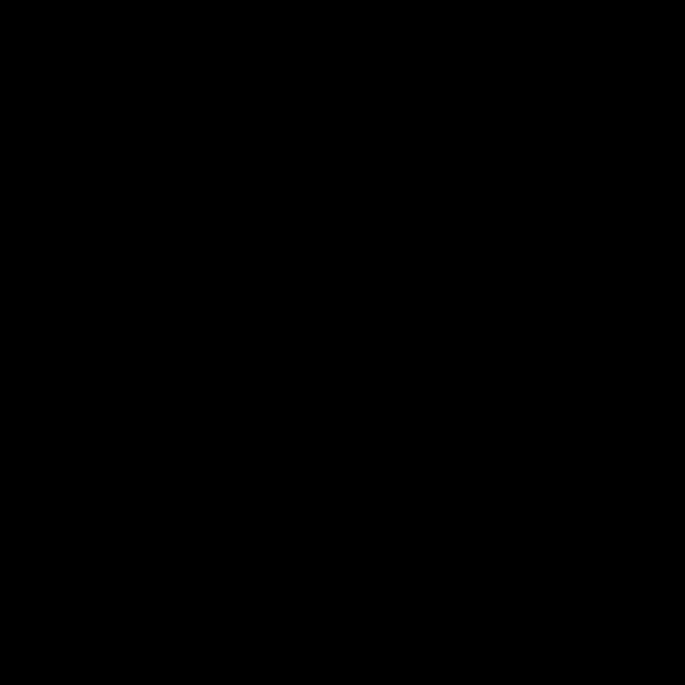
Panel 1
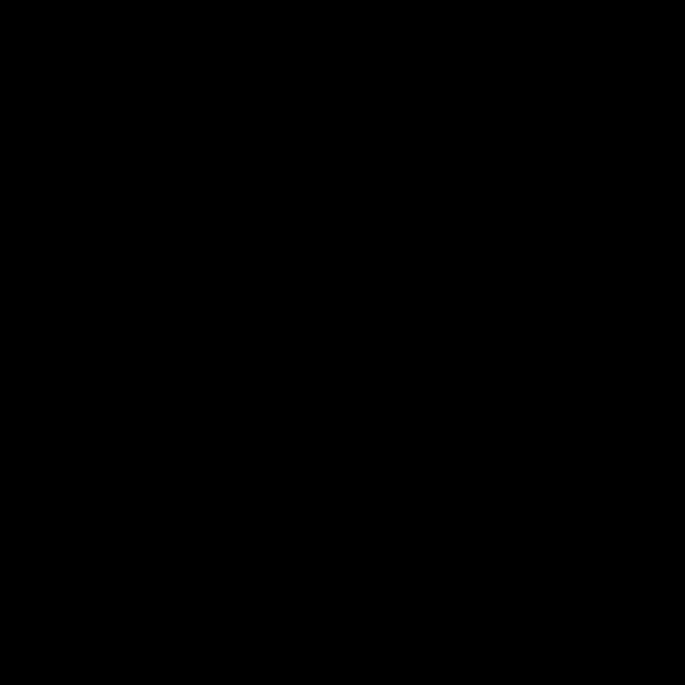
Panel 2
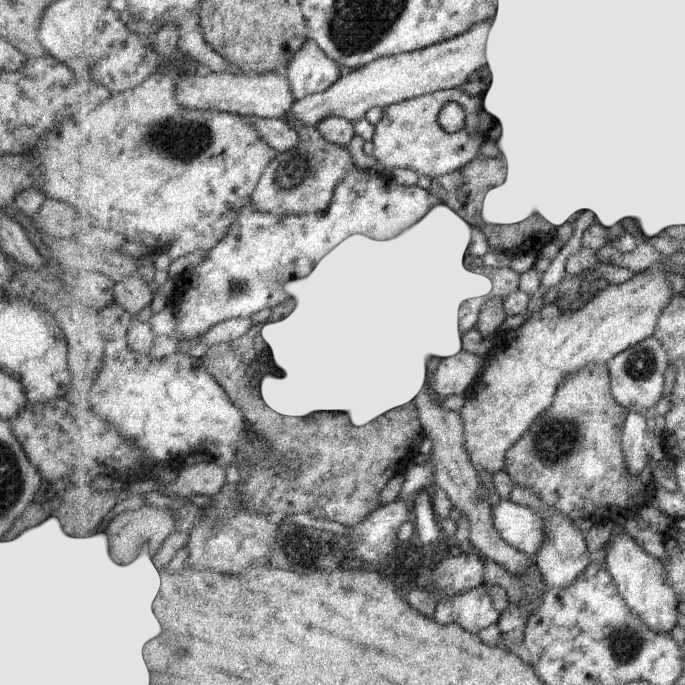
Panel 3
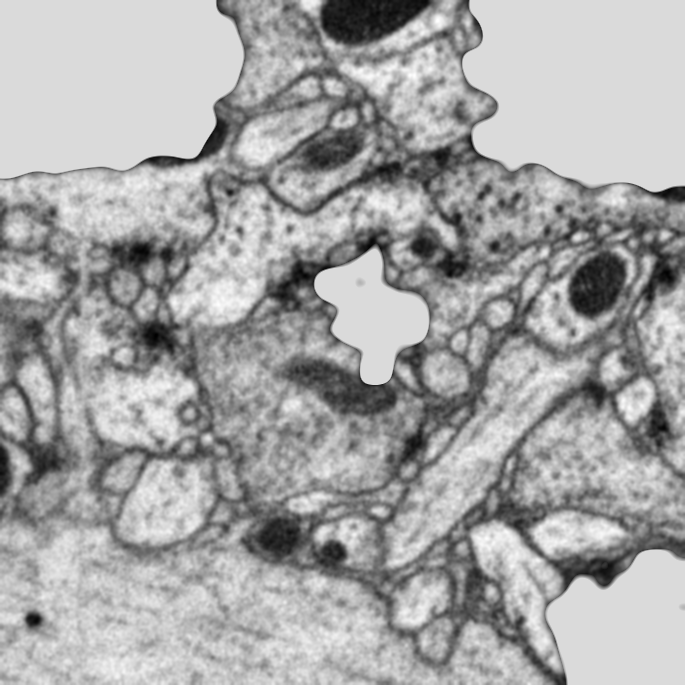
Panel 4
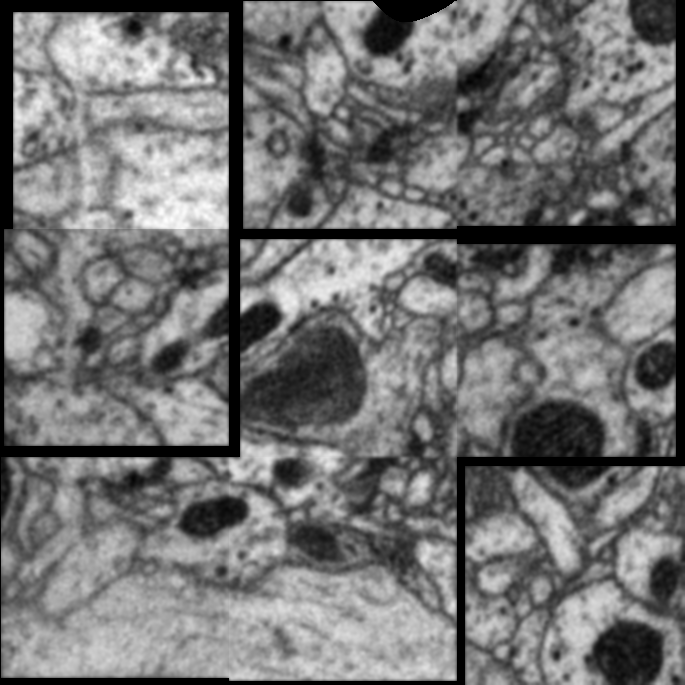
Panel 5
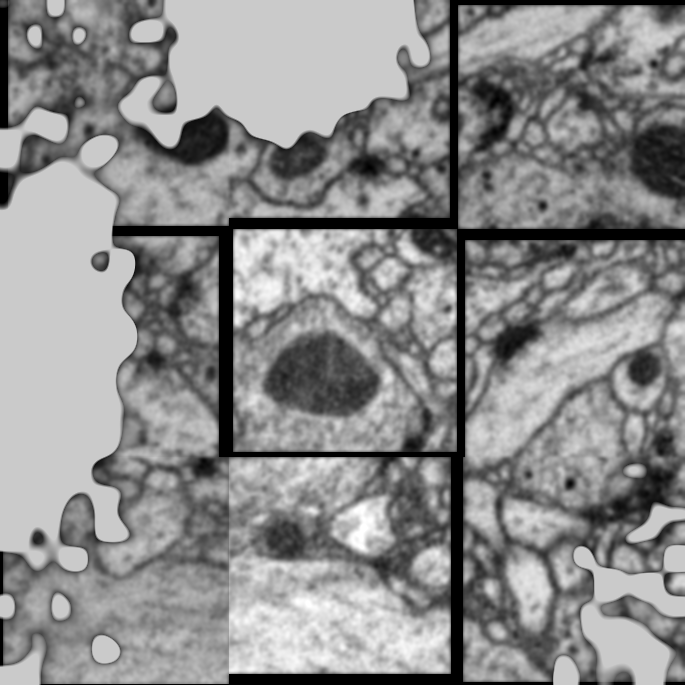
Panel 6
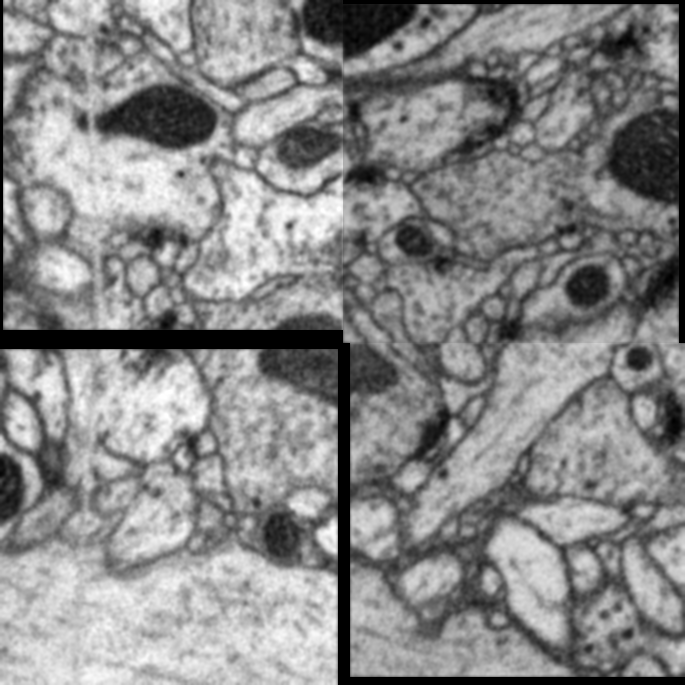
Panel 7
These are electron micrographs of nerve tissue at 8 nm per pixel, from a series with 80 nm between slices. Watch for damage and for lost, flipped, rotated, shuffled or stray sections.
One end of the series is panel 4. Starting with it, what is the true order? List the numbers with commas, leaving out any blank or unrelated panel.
4, 7, 6, 3, 5

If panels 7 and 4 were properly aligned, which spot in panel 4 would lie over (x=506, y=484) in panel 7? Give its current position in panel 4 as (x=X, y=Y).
(x=492, y=495)

